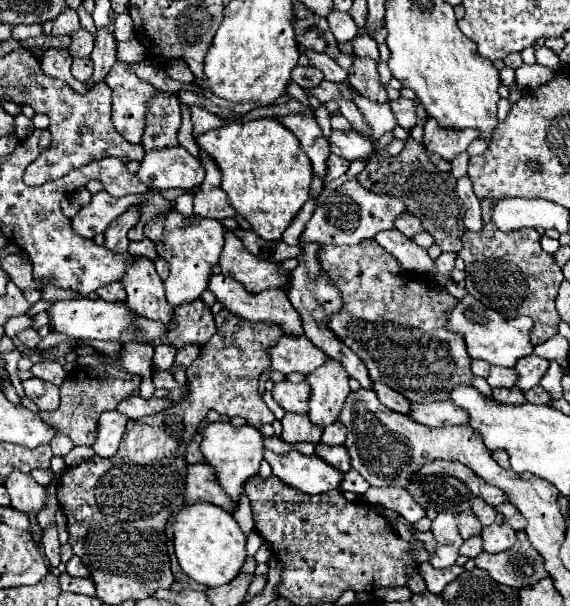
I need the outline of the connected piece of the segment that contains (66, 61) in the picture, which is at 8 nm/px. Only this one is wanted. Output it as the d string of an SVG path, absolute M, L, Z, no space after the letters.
M50 47L44 51L44 65L42 65L44 73L50 77L56 77L56 79L64 79L78 93L86 93L90 87L86 83L74 79L74 75L70 73L70 63L72 63L72 57L64 49Z

